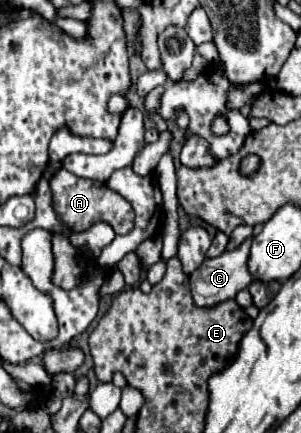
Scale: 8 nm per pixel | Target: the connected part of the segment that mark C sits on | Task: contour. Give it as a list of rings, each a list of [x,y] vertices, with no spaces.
[[[252,238],[242,242],[236,250],[224,252],[218,258],[206,258],[202,266],[192,272],[192,298],[198,306],[214,306],[236,298],[242,288],[248,288],[252,274],[248,272],[248,252]]]

